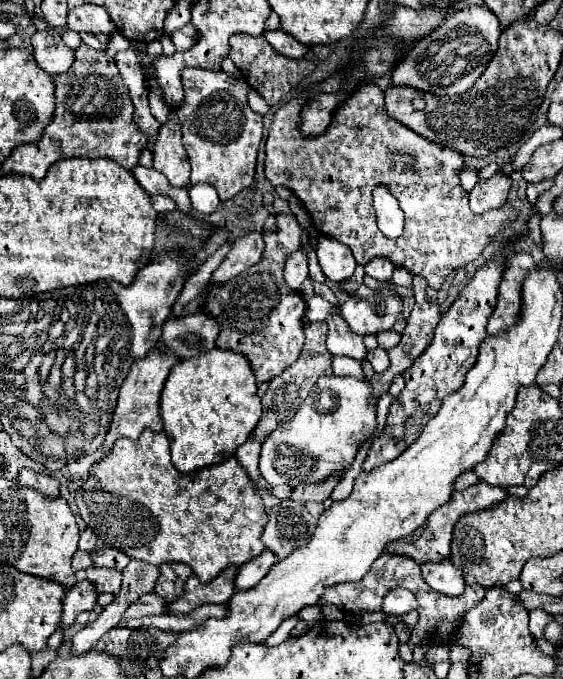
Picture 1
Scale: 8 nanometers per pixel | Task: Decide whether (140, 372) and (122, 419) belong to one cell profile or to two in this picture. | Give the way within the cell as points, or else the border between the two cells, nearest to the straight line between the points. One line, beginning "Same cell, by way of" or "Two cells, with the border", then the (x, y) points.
Same cell, by way of (127, 394)

